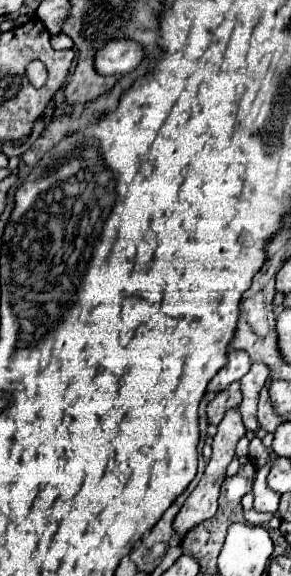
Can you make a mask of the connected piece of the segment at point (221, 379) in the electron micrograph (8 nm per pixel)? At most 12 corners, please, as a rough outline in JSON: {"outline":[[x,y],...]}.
{"outline":[[229,351],[227,365],[207,391],[219,393],[249,371],[245,351]]}

